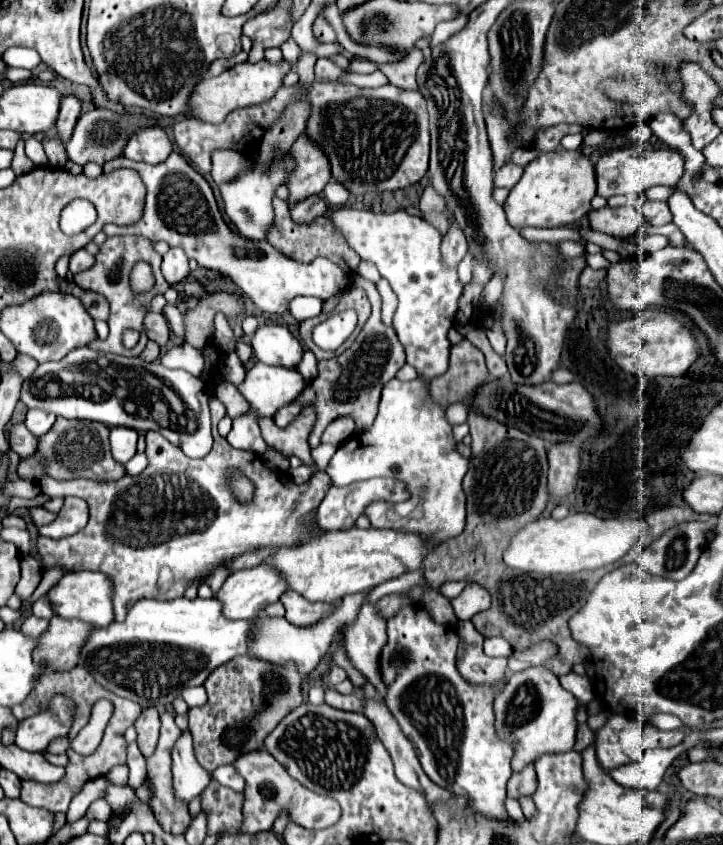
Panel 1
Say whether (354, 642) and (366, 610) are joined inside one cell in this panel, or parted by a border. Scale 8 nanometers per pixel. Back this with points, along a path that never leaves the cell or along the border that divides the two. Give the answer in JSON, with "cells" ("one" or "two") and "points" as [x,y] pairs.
{"cells":"one","points":[[363,628]]}

